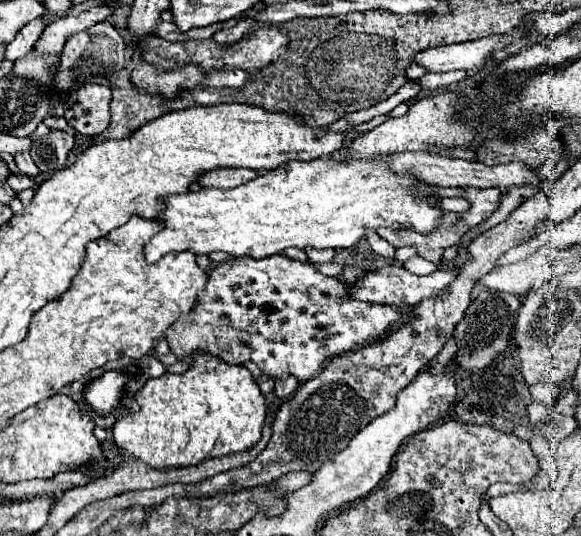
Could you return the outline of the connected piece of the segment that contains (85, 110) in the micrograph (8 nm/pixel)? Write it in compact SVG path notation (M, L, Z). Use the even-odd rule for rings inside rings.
M82 86L70 94L64 118L78 134L100 136L110 124L110 102L112 92L108 86Z

